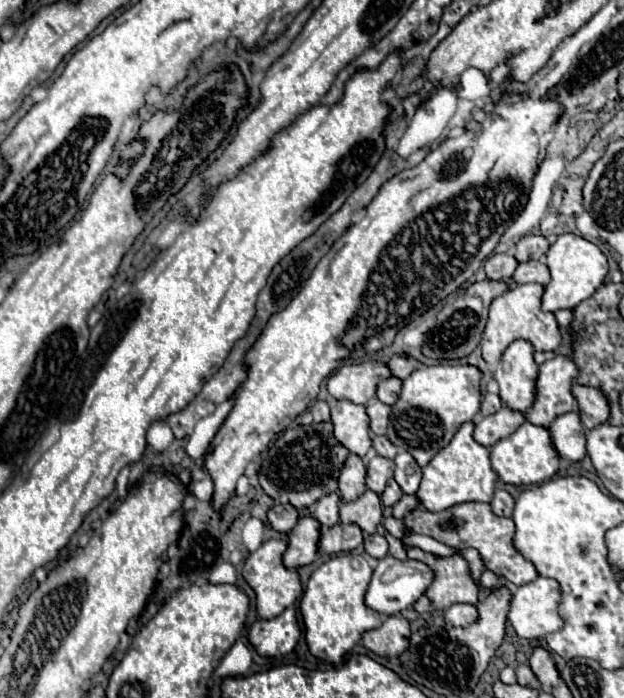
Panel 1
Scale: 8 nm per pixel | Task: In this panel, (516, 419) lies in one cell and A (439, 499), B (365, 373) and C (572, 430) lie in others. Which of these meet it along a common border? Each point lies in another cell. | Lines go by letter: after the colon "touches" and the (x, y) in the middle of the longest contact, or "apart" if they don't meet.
A: touches (477, 441)
B: apart
C: apart

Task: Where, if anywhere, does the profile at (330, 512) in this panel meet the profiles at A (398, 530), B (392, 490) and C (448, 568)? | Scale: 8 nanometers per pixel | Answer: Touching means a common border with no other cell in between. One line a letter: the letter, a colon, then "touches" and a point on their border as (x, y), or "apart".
A: apart
B: apart
C: apart

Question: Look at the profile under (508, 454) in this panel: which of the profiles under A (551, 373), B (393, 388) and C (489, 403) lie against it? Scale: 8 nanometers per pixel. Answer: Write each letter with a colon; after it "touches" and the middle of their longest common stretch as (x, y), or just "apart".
A: touches (536, 425)
B: apart
C: apart

